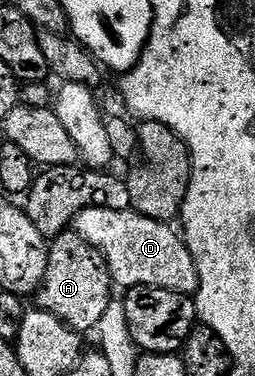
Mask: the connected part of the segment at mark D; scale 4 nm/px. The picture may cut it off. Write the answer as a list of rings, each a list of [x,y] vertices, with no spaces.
[[[89,208],[75,217],[73,230],[78,237],[84,238],[94,250],[99,251],[107,261],[112,283],[116,287],[130,288],[132,286],[156,286],[169,288],[178,294],[194,296],[199,291],[199,277],[193,256],[186,242],[178,233],[171,231],[166,222],[149,220],[149,216],[141,216],[134,210],[110,210],[109,208]]]

